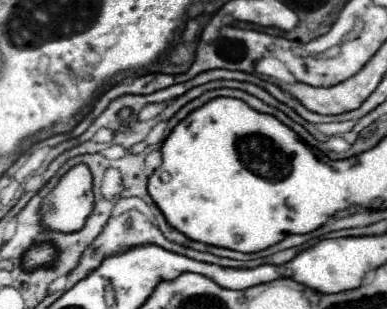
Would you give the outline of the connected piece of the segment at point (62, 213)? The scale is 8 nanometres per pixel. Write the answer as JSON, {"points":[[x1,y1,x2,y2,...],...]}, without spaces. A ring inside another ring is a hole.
{"points":[[85,164,73,166,65,180,51,190,47,202,53,204,51,212,43,216,45,227,59,232,77,232,93,210,91,172]]}

